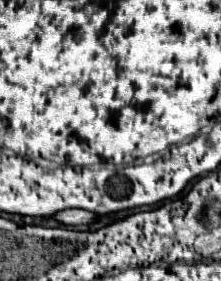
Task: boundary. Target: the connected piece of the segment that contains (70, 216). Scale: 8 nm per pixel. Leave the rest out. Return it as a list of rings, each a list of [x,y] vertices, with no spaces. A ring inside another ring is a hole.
[[[64,210],[54,214],[54,220],[68,224],[68,226],[80,226],[80,224],[90,224],[96,220],[96,214],[86,212],[86,210]]]

